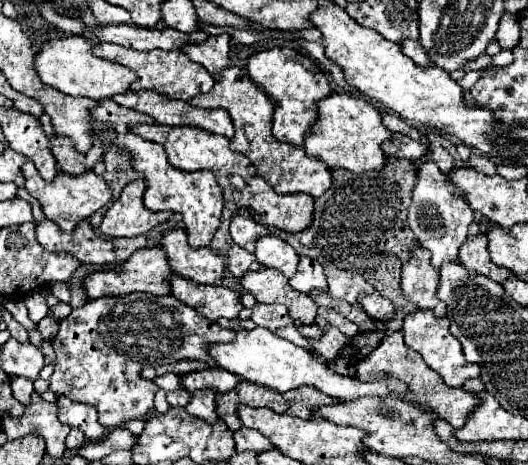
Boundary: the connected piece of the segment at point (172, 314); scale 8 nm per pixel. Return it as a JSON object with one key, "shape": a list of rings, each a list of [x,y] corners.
{"shape":[[[124,293],[116,297],[102,297],[86,301],[86,305],[74,309],[66,319],[60,321],[60,331],[52,339],[56,351],[56,369],[50,377],[50,389],[56,395],[66,395],[72,401],[88,403],[98,407],[98,421],[108,427],[120,427],[130,419],[146,419],[154,413],[154,393],[158,391],[154,381],[140,377],[140,369],[176,363],[182,359],[198,359],[216,367],[212,357],[208,357],[210,343],[232,341],[234,331],[222,329],[214,321],[200,317],[200,313],[182,301],[166,295],[156,297],[148,293]]]}

